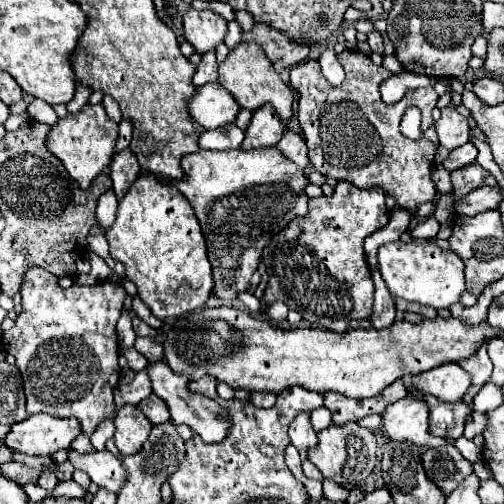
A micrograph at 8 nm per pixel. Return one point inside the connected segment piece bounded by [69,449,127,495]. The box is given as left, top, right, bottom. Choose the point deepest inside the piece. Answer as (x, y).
(105, 469)

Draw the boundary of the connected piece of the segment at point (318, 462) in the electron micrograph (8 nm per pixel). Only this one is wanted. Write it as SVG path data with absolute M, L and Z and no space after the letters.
M351 421L345 425L331 425L323 431L317 433L317 447L309 449L309 461L323 473L323 477L333 479L335 483L339 483L341 487L353 491L365 485L365 479L369 477L369 473L373 471L375 465L375 435L361 427L359 423Z

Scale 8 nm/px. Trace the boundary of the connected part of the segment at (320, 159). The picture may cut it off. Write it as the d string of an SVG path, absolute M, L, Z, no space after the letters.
M345 49L337 55L337 61L343 61L345 69L345 81L339 87L327 83L317 59L291 67L291 85L299 93L297 117L315 171L325 177L349 181L359 189L379 187L387 195L393 195L397 205L407 211L431 201L435 197L431 167L437 145L425 137L417 141L407 139L399 131L399 123L405 109L417 107L421 111L421 131L427 131L433 125L431 111L439 99L435 89L419 87L409 91L399 103L387 105L379 95L381 81L391 75L387 69L375 65L367 55L355 49Z

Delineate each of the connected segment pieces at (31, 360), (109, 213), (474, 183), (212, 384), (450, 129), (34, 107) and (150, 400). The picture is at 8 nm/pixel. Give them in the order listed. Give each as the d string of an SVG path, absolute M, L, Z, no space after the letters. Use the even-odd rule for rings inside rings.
M37 267L29 269L21 285L23 311L17 315L15 327L5 331L1 339L1 347L17 359L29 415L47 413L51 417L77 417L81 421L83 435L91 435L103 421L103 417L115 413L113 391L121 375L121 369L117 365L119 341L115 325L121 315L125 295L127 293L123 287L111 285L107 281L103 281L103 285L73 285L69 289L61 289L51 273L45 273Z
M107 191L101 195L101 199L97 203L97 219L99 219L101 229L107 229L107 225L111 225L113 217L117 213L117 207L119 207L119 201L113 191Z
M479 163L455 169L451 173L451 183L453 183L453 193L455 197L465 197L473 189L479 189L481 185L497 185L495 177L485 171Z
M203 377L203 379L197 379L191 383L191 389L199 391L199 393L217 393L215 387L217 387L217 381L213 377Z
M453 105L441 109L441 119L435 123L435 129L439 143L449 151L469 141L469 121L461 113L457 113Z
M33 99L31 105L27 107L27 111L29 111L29 115L31 115L35 121L47 123L47 125L51 125L51 127L59 121L59 117L57 117L57 113L53 111L53 107L51 107L49 103L41 101L41 99Z
M151 393L147 399L143 399L143 401L137 405L137 409L141 409L141 411L145 413L145 417L147 417L153 425L169 419L169 409L167 409L165 401L161 401L155 393Z

